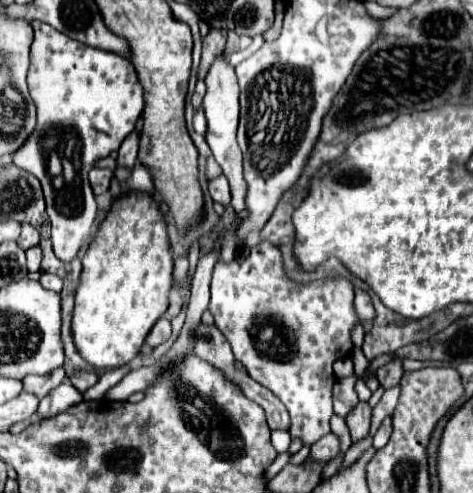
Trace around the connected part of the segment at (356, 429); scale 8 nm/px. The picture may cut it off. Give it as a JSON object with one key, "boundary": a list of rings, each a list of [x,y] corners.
{"boundary":[[[358,402],[358,406],[346,416],[346,424],[350,428],[352,442],[360,442],[370,434],[370,406],[366,402]]]}

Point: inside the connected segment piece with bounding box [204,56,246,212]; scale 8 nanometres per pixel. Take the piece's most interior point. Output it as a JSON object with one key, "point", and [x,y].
{"point":[221,107]}

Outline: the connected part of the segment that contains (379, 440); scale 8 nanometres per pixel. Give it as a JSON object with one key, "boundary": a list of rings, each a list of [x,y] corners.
{"boundary":[[[386,416],[386,418],[382,420],[378,432],[374,434],[374,442],[372,442],[372,446],[374,446],[374,448],[384,448],[386,442],[390,440],[390,436],[392,436],[392,418]]]}

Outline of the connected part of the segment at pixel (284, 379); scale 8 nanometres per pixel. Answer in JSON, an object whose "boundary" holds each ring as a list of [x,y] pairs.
{"boundary":[[[260,242],[250,248],[250,254],[244,260],[222,262],[218,260],[210,284],[210,314],[216,328],[230,342],[236,360],[246,368],[246,372],[272,390],[290,412],[288,432],[292,438],[302,440],[304,446],[312,446],[322,436],[330,434],[332,408],[332,388],[336,376],[332,364],[338,358],[346,358],[352,352],[352,330],[362,324],[354,310],[354,290],[352,284],[344,278],[336,280],[314,280],[310,284],[296,284],[284,276],[282,256],[276,246],[270,242]]]}

